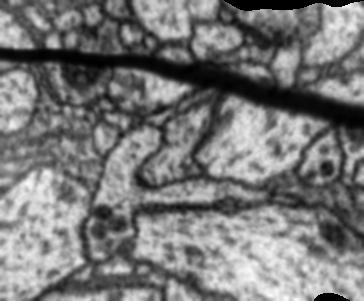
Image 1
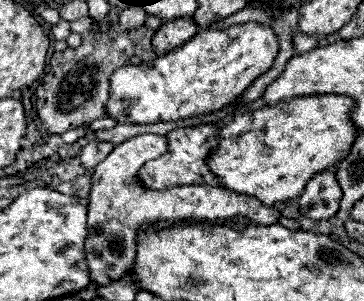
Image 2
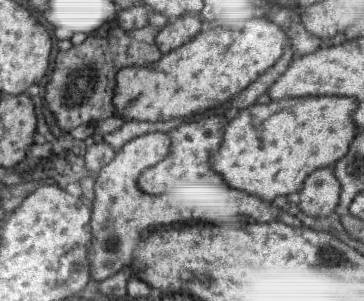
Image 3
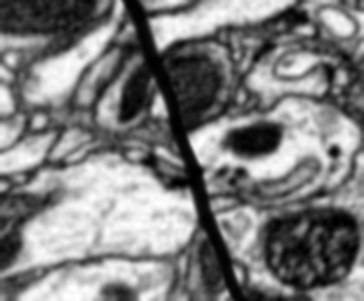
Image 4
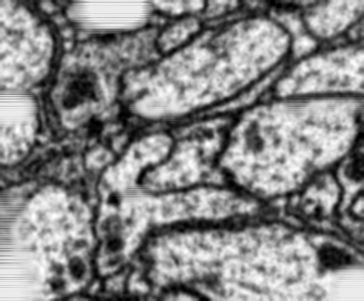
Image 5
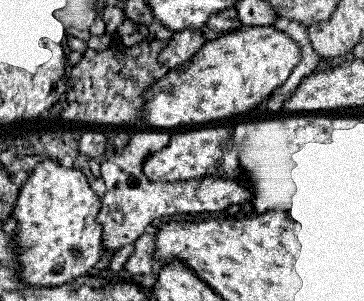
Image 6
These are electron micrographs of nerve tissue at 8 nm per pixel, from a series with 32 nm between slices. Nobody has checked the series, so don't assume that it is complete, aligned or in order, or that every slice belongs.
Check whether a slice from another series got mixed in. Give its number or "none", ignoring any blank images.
4

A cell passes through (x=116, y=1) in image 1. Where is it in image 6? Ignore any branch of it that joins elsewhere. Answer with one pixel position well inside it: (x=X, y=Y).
(x=137, y=11)

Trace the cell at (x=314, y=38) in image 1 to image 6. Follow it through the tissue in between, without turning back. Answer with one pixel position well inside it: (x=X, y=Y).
(x=361, y=11)

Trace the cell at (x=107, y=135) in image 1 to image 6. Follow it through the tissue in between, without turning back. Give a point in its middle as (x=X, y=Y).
(x=93, y=145)

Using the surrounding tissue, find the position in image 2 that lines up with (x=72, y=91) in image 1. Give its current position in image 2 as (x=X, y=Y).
(x=60, y=120)

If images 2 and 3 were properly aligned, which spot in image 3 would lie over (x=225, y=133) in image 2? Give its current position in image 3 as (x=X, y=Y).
(x=225, y=128)

